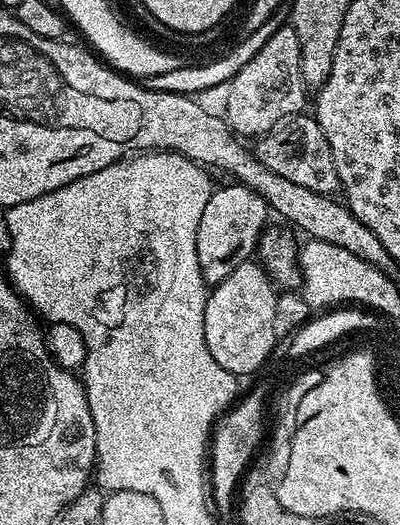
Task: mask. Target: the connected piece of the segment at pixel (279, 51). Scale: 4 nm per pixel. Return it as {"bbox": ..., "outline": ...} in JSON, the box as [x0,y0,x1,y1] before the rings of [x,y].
{"bbox":[225,24,309,139],"outline":[[[284,24],[273,32],[265,45],[225,85],[227,90],[227,113],[225,120],[231,126],[232,133],[240,138],[258,139],[268,133],[277,123],[287,117],[293,117],[304,112],[303,104],[308,104],[309,91],[301,79],[301,43],[297,43],[297,31],[291,29],[290,24]]]}

